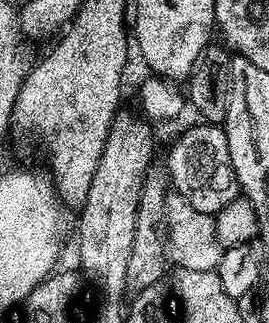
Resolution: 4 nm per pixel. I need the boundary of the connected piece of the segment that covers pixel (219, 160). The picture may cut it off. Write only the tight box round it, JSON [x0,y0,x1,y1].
[168,124,241,216]

